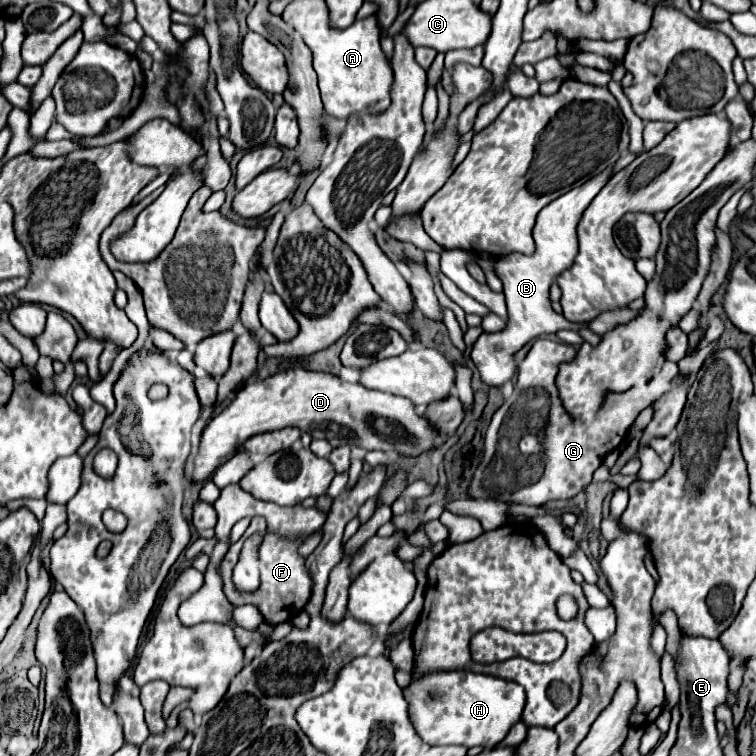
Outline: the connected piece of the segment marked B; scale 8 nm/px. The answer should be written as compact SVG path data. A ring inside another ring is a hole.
M602 172L600 176L596 176L596 180L590 180L588 184L584 184L584 188L574 188L572 192L560 196L558 200L554 200L552 204L548 204L546 208L540 210L538 220L536 220L536 228L534 228L536 252L532 256L512 252L512 254L498 260L496 270L504 282L504 295L508 311L506 328L496 334L484 332L472 350L474 366L478 368L480 378L486 386L504 386L506 382L510 382L516 374L516 364L514 364L516 352L522 350L534 338L544 336L544 334L554 334L564 328L568 328L568 330L574 328L578 331L585 325L587 326L585 323L572 324L562 314L554 312L552 302L550 302L550 286L564 270L568 270L574 264L574 258L578 254L576 226L580 222L584 208L604 188L608 178L610 178L610 174Z

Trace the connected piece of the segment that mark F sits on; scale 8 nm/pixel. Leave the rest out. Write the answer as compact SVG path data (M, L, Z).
M266 534L262 546L260 546L260 586L254 594L240 594L240 590L232 582L232 570L236 566L238 556L234 560L222 560L220 572L224 578L224 592L228 600L232 600L234 606L254 604L262 612L264 620L270 624L282 624L290 618L294 618L300 610L304 610L304 604L310 600L312 580L304 568L304 560L298 556L300 544L284 544L278 536L272 538L272 534Z

